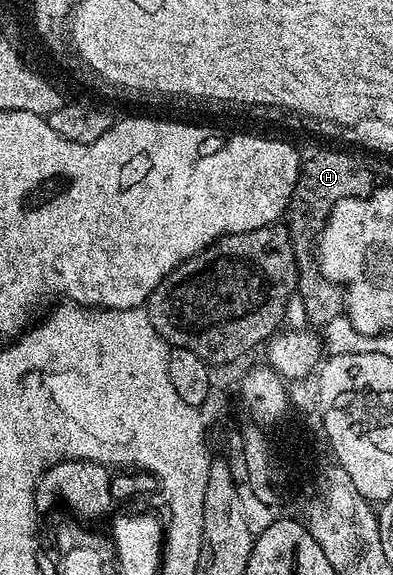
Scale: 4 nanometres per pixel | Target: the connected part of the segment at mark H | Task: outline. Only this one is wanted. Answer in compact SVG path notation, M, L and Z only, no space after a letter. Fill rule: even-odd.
M316 152L313 156L305 155L300 165L300 173L292 191L286 209L286 227L296 251L298 279L296 292L300 304L304 307L304 316L312 326L328 326L341 319L344 308L343 291L334 282L320 275L314 259L314 241L324 229L332 207L342 198L363 196L372 191L374 181L372 172L364 164L359 164L348 152Z

